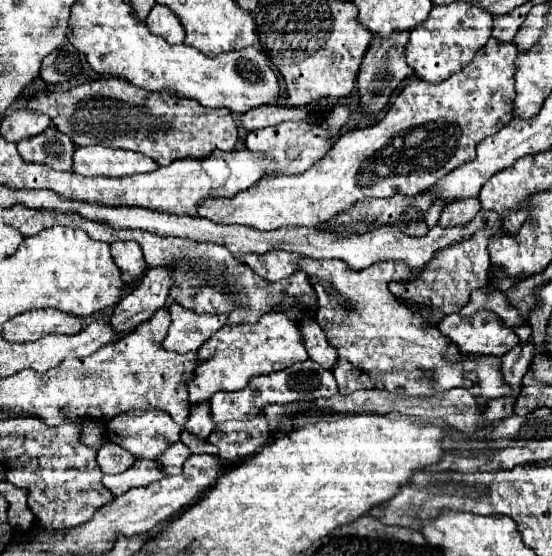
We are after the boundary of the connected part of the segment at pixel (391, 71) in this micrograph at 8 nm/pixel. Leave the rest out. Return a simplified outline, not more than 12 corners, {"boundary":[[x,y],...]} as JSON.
{"boundary":[[409,35],[371,43],[357,75],[369,121],[413,75],[403,55]]}

